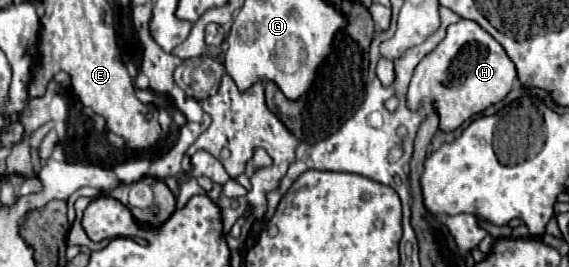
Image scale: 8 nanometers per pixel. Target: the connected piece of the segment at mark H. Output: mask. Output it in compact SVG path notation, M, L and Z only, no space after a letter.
M459 19L447 27L445 39L417 65L409 85L407 105L417 109L423 101L431 101L441 117L439 127L443 131L453 131L471 115L501 101L511 91L515 77L515 65L505 49L475 21Z

